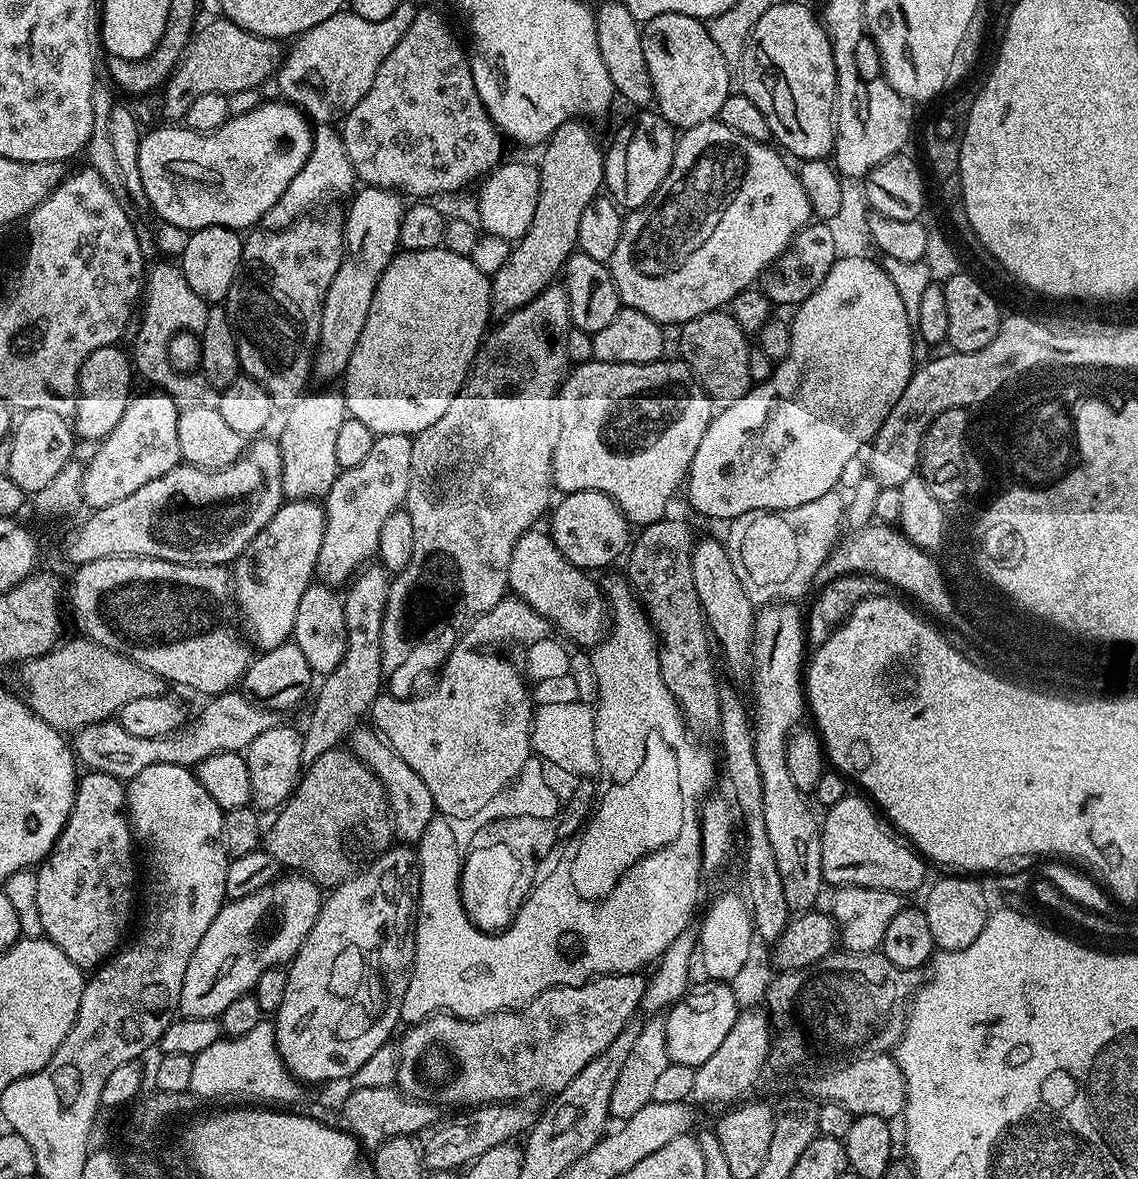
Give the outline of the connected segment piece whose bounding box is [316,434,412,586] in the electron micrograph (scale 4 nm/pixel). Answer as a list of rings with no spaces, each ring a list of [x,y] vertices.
[[[406,434],[376,436],[374,446],[370,446],[368,457],[362,462],[358,462],[358,466],[343,469],[340,475],[336,477],[334,486],[330,486],[328,495],[322,504],[324,509],[324,537],[322,538],[322,548],[318,550],[316,576],[323,583],[329,586],[347,585],[357,569],[369,559],[367,556],[371,552],[373,555],[379,549],[382,522],[386,522],[386,518],[390,518],[390,514],[401,511],[402,505],[408,499],[411,453],[412,437]]]

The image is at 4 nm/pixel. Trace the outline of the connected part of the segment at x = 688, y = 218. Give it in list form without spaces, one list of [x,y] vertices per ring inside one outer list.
[[[718,118],[707,120],[693,128],[683,129],[676,141],[676,153],[670,174],[666,174],[662,186],[658,186],[654,198],[650,198],[650,202],[646,202],[640,208],[631,209],[624,216],[622,234],[618,238],[618,246],[615,247],[610,261],[614,286],[620,295],[621,305],[646,314],[661,326],[669,326],[668,324],[682,326],[687,320],[693,320],[707,312],[714,312],[731,305],[732,299],[739,292],[745,292],[748,288],[753,287],[760,277],[772,267],[772,263],[787,250],[797,232],[813,219],[812,207],[806,198],[806,190],[802,190],[799,175],[783,158],[785,159],[771,143],[746,138],[746,134],[738,134],[738,130],[730,130],[730,126],[726,126]]]

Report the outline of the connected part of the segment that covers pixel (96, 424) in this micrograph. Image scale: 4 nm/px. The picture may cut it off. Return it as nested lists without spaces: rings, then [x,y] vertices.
[[[111,344],[102,346],[82,362],[80,373],[76,379],[76,410],[74,413],[74,432],[81,441],[99,442],[118,426],[122,414],[126,414],[126,406],[134,395],[132,389],[134,365],[129,353],[120,346]]]

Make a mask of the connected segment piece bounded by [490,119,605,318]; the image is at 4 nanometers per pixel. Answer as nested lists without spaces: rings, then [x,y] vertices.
[[[567,120],[543,145],[544,157],[538,160],[540,193],[530,230],[512,244],[506,266],[490,277],[492,282],[492,316],[503,318],[529,304],[561,275],[564,263],[578,248],[578,225],[586,206],[601,195],[604,188],[604,154],[587,123]]]

